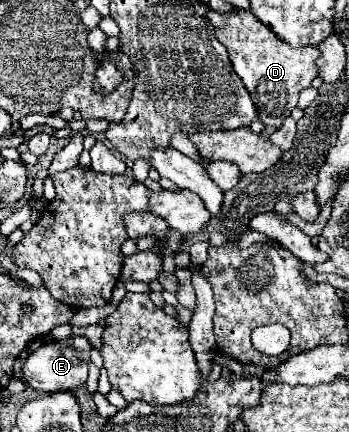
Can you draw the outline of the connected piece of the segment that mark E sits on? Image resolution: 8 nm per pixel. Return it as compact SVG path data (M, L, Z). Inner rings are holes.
M70 335L68 339L42 345L38 351L30 353L22 365L24 377L32 389L42 393L56 393L56 391L76 391L86 383L88 365L90 365L90 351L92 345L84 335Z

